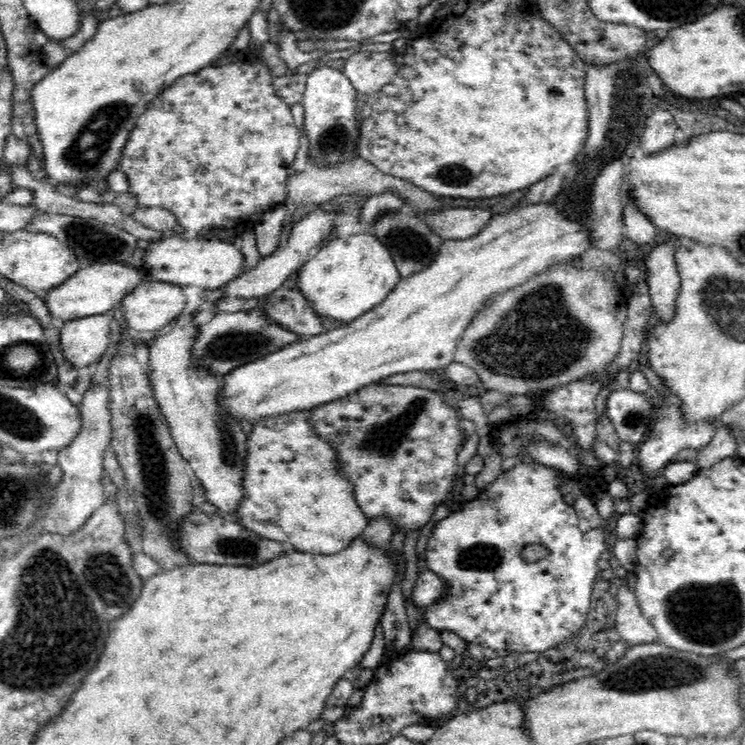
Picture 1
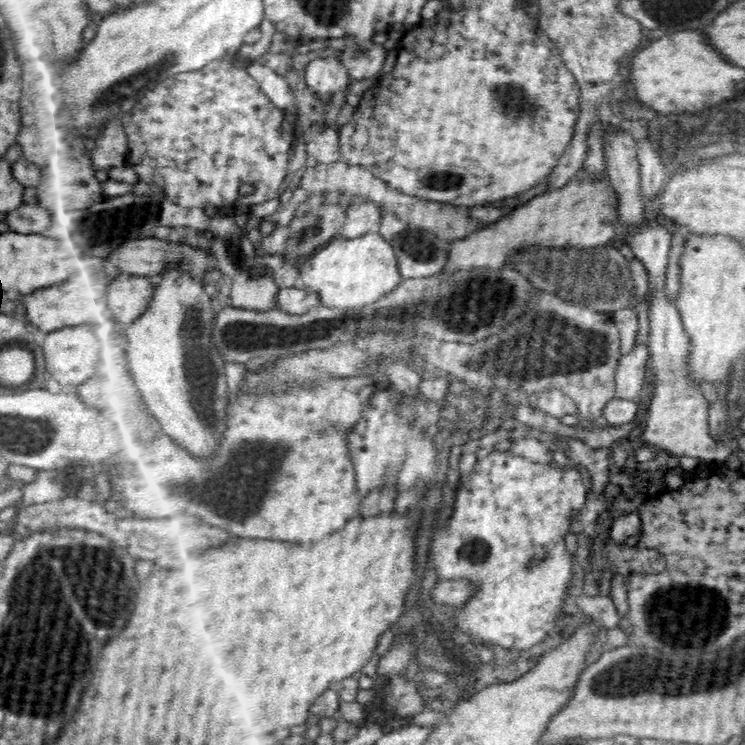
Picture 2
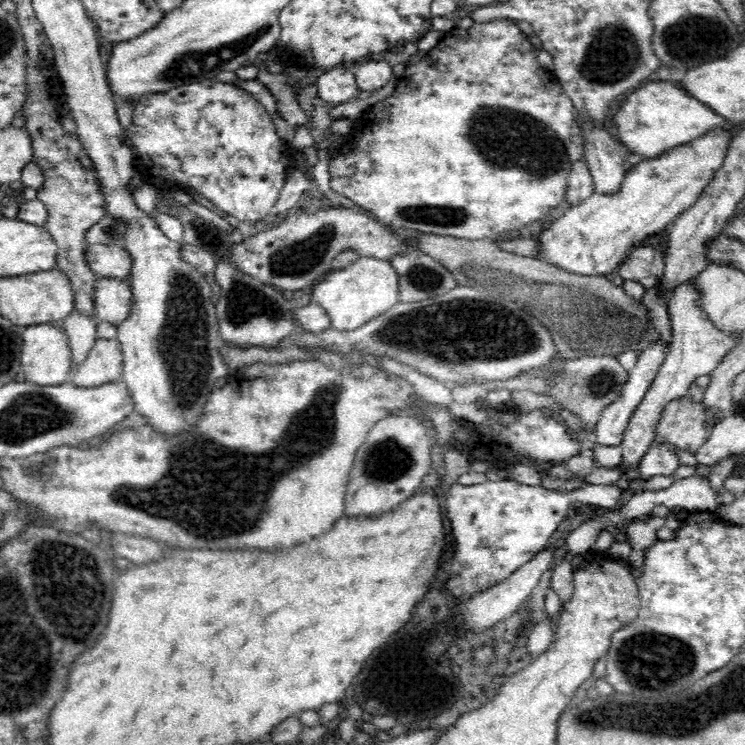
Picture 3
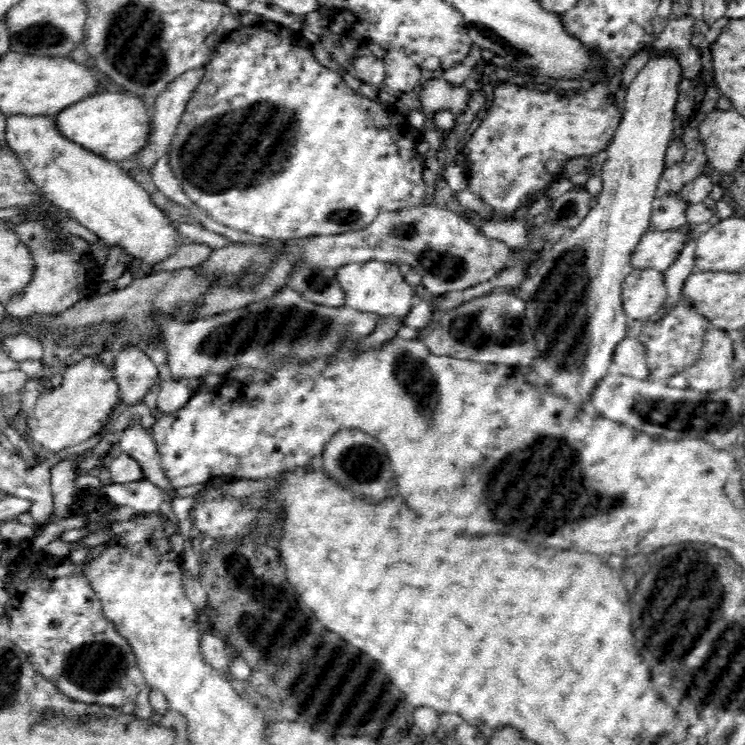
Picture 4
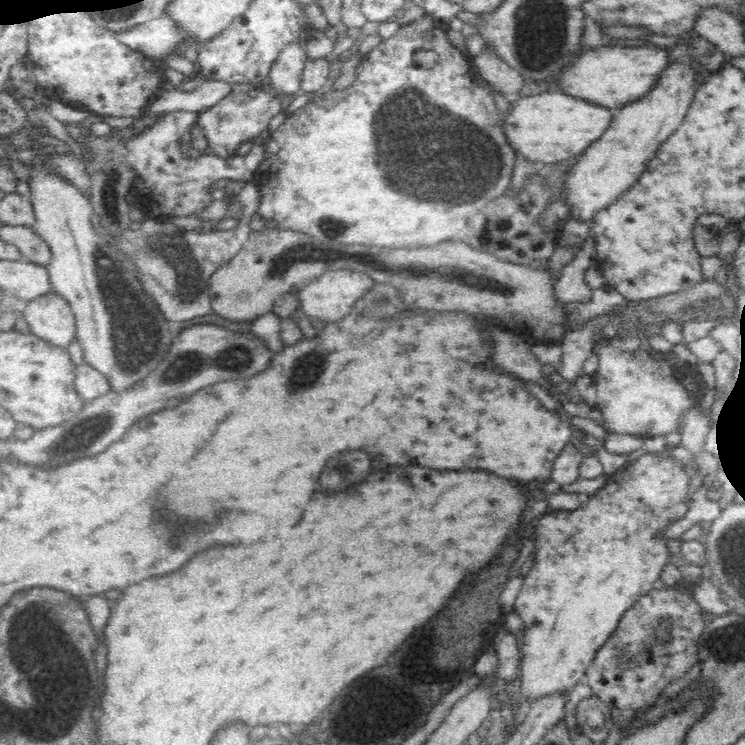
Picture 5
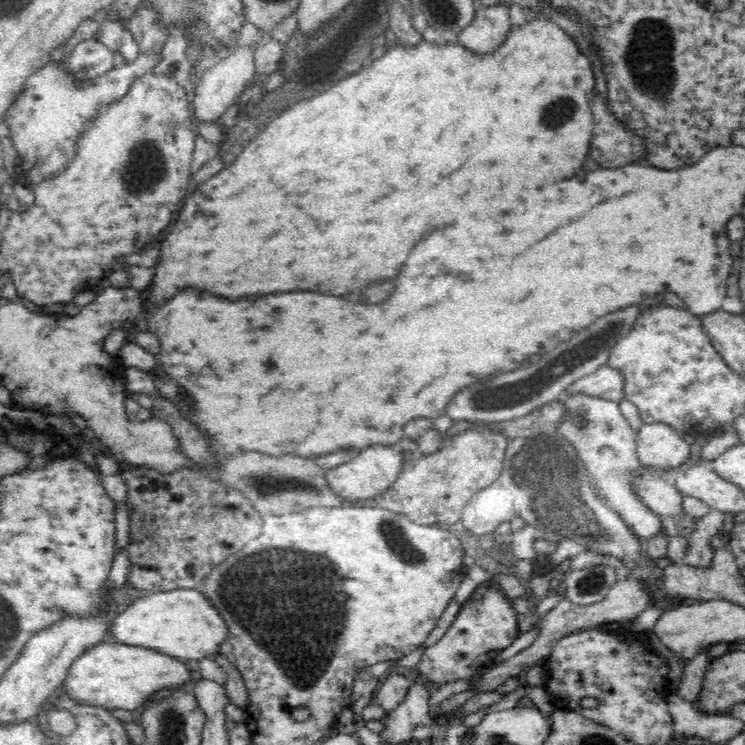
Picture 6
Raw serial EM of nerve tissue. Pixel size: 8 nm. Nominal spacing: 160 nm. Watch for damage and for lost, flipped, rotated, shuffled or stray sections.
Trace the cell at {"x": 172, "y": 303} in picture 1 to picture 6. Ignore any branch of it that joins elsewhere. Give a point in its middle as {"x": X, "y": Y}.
{"x": 658, "y": 448}

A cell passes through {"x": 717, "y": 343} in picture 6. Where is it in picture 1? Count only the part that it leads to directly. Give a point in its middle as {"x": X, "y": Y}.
{"x": 84, "y": 341}

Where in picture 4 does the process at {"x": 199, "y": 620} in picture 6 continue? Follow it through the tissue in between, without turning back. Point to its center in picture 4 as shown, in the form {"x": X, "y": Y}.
{"x": 115, "y": 127}

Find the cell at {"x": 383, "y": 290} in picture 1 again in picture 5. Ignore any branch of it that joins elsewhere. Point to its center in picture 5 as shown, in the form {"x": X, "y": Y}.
{"x": 330, "y": 297}

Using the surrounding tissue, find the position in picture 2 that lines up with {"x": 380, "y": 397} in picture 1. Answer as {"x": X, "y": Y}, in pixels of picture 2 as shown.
{"x": 372, "y": 395}

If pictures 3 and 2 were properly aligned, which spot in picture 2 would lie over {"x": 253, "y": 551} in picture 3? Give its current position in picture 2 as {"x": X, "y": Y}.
{"x": 273, "y": 535}

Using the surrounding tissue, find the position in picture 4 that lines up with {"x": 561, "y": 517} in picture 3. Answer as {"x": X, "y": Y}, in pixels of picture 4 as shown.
{"x": 183, "y": 517}

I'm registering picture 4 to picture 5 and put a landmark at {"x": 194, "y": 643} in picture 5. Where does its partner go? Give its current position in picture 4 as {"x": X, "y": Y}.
{"x": 533, "y": 618}

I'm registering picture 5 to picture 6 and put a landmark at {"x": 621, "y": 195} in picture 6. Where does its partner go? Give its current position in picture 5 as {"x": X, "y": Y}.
{"x": 89, "y": 565}

